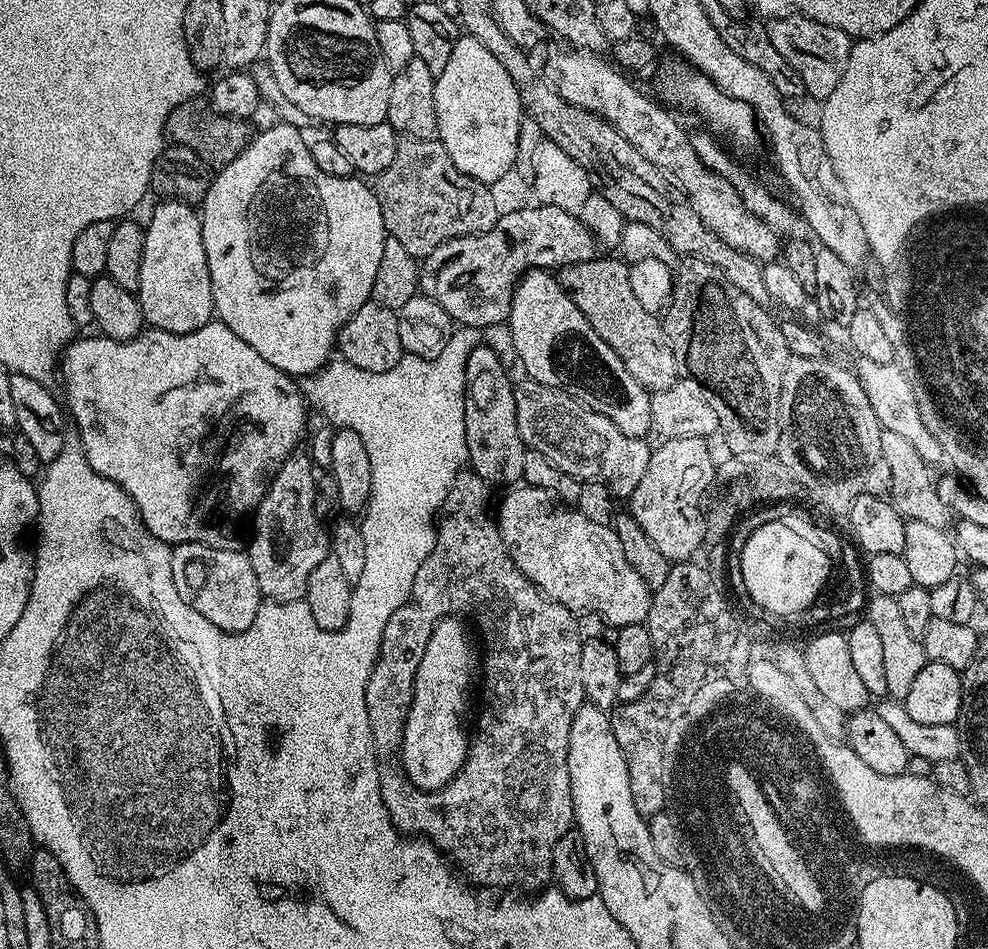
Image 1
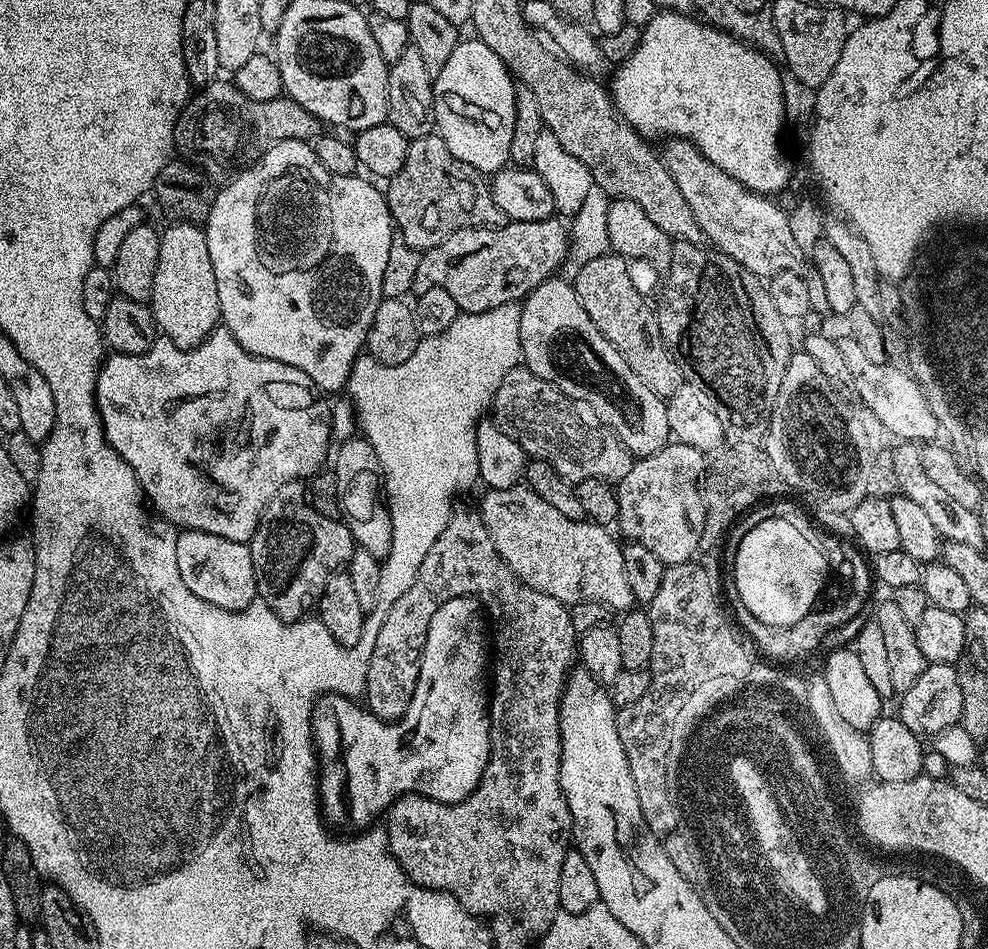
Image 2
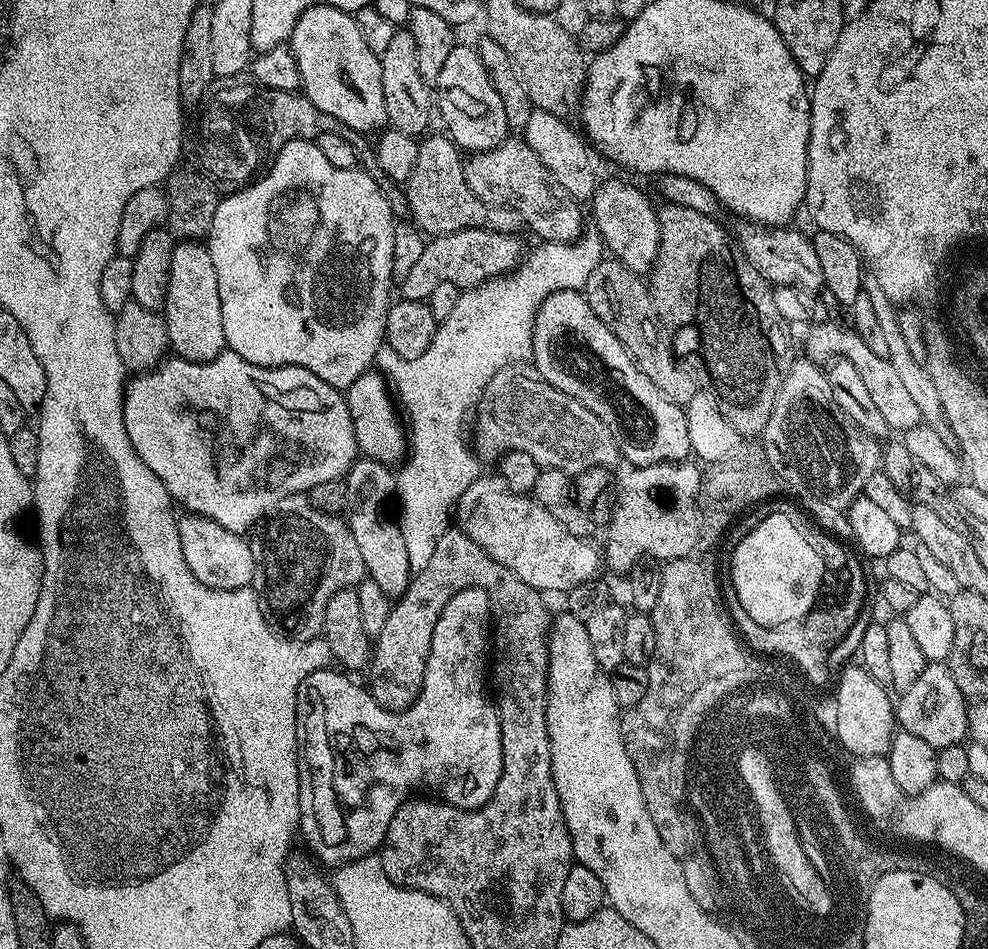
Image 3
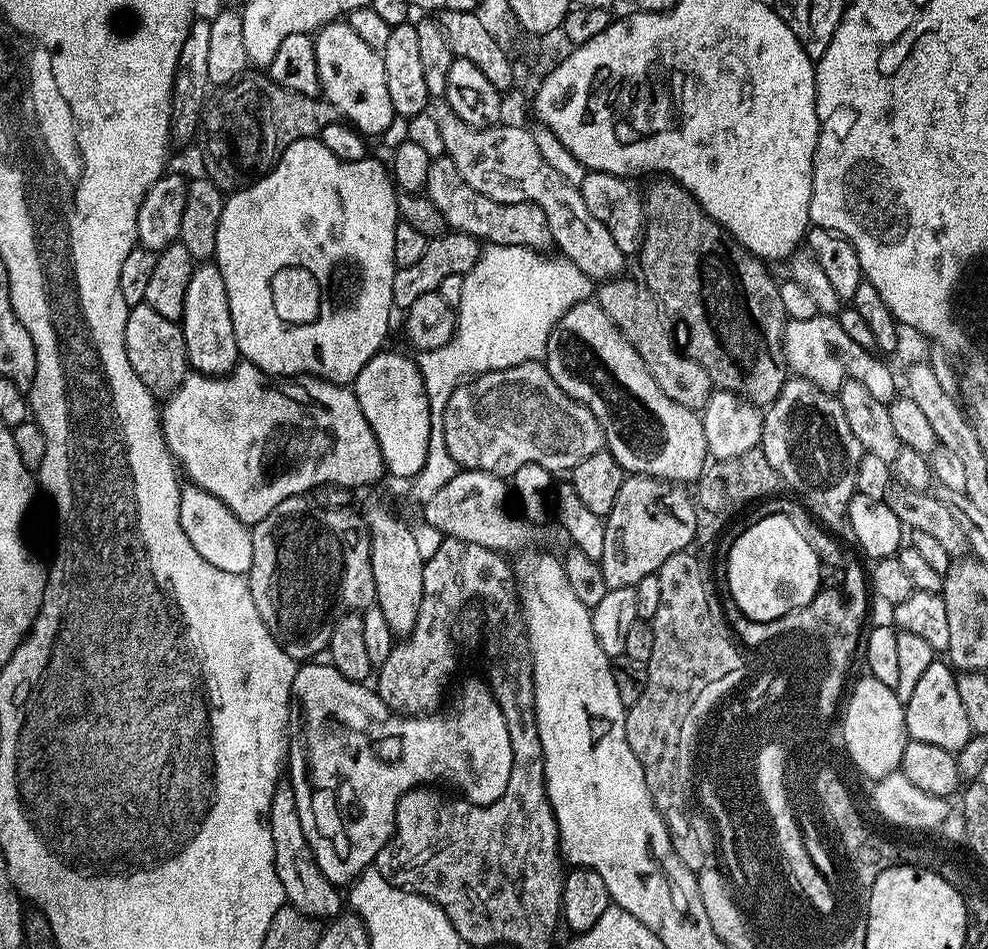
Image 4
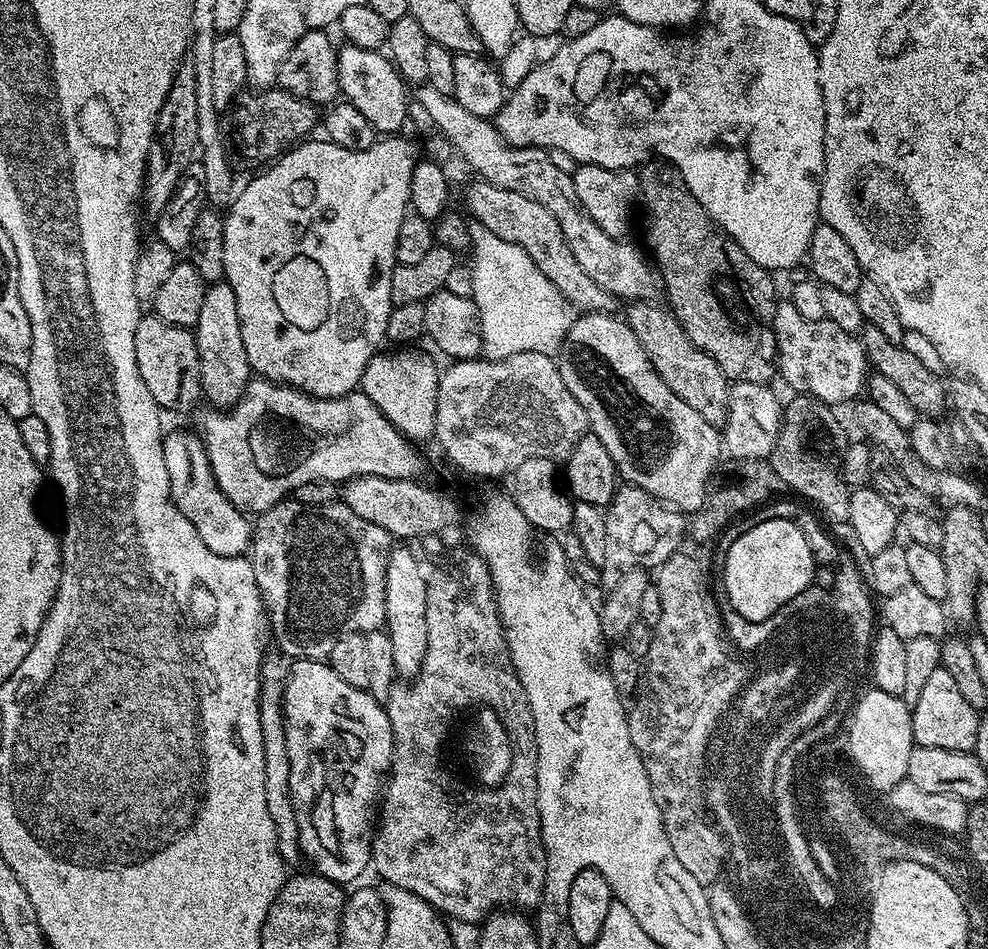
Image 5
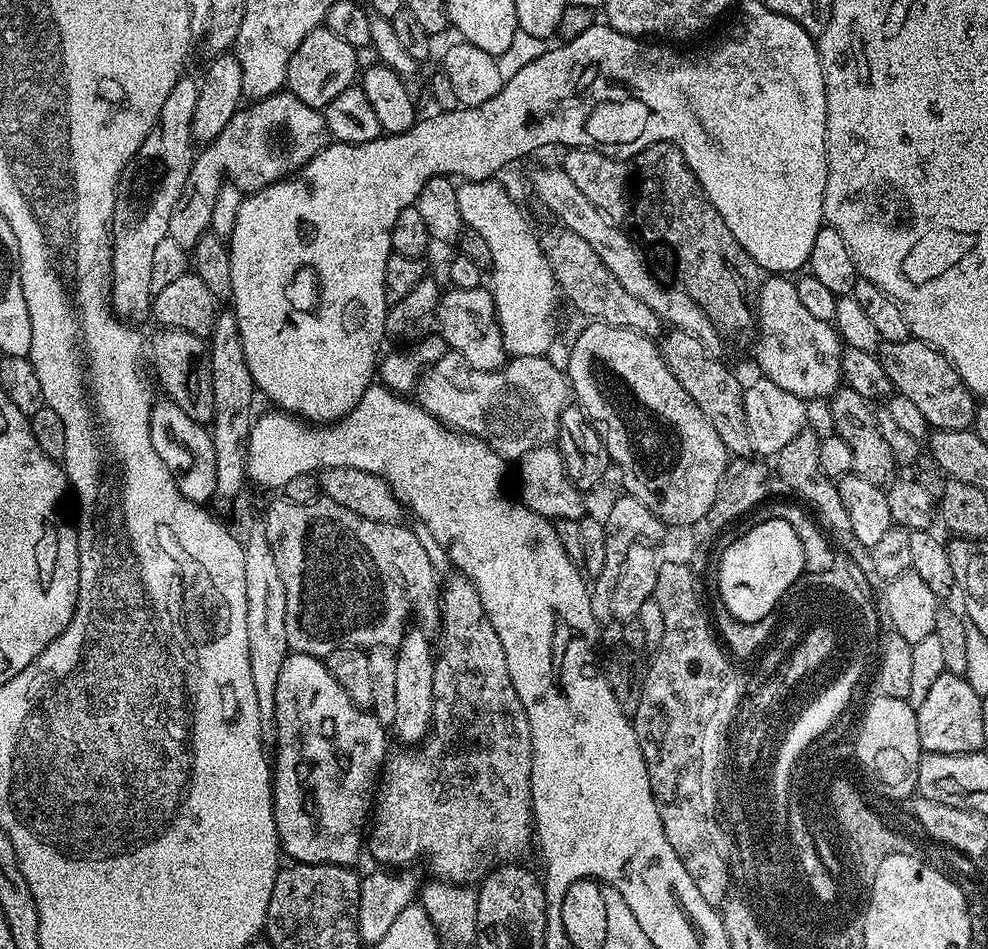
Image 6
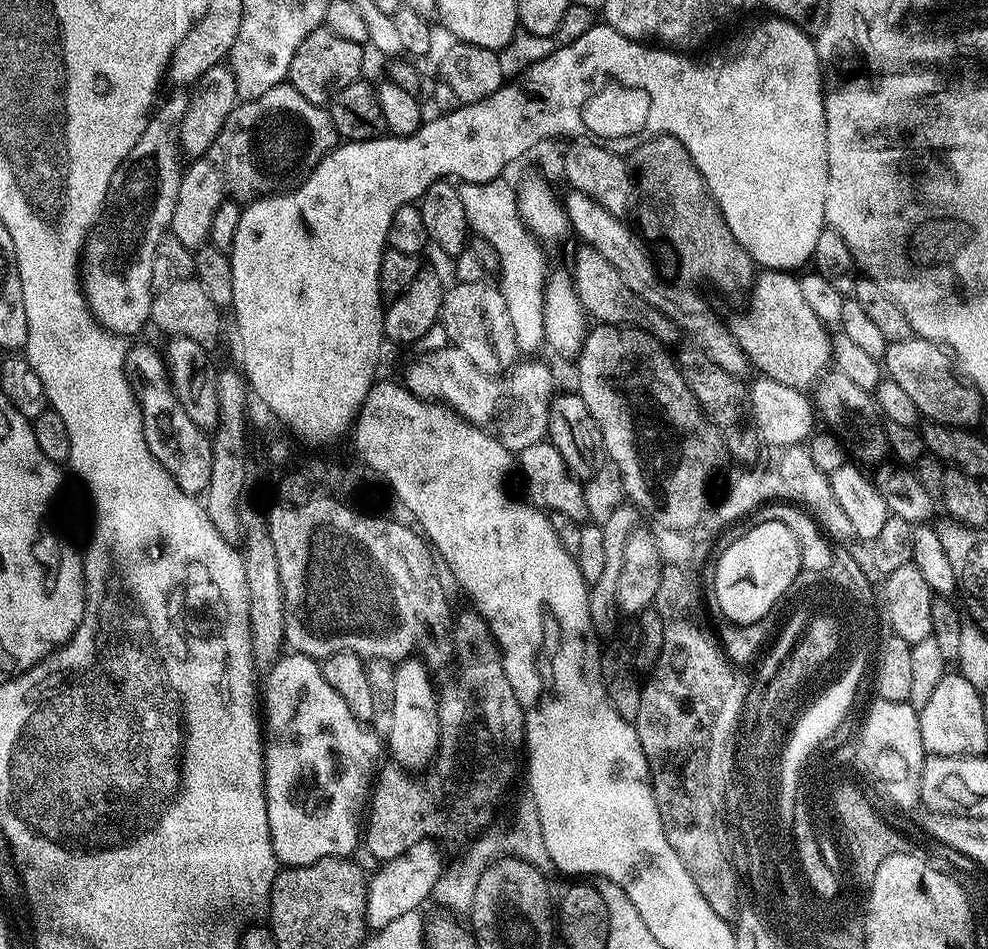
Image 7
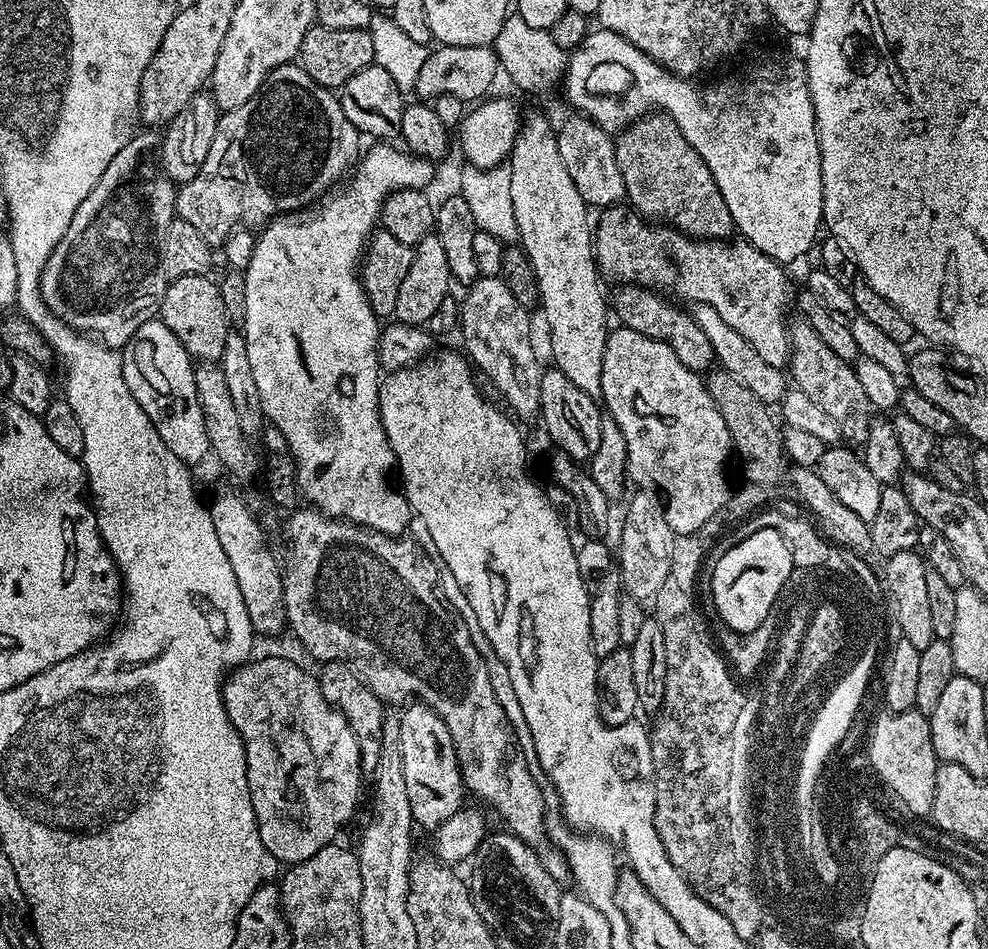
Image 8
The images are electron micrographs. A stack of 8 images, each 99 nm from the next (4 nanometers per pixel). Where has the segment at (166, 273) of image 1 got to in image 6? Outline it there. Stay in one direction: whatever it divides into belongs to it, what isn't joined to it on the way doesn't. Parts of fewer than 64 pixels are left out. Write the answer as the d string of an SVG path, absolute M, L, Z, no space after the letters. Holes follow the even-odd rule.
M221 311L216 317L212 334L207 341L208 365L214 386L214 414L210 431L214 442L214 466L216 467L216 496L236 496L246 485L247 439L252 429L254 411L252 399L258 389L252 380L250 366L246 366L246 354L242 350L242 338L238 330L235 311Z

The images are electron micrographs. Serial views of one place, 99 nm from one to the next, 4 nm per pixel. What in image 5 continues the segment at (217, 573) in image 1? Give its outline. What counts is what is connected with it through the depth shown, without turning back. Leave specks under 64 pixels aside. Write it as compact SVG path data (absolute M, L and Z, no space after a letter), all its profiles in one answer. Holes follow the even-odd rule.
M195 431L168 432L164 438L162 458L166 458L166 474L170 474L170 494L174 506L198 530L198 536L214 554L244 556L252 543L253 525L249 517L235 508L226 494L216 484L210 458L203 440Z

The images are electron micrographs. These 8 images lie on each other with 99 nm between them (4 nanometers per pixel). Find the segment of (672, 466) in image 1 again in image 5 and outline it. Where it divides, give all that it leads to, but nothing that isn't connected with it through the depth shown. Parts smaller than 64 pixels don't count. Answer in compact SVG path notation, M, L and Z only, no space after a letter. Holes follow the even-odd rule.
M625 483L617 487L614 498L606 505L606 562L600 569L601 589L618 586L618 582L629 570L644 570L661 559L660 548L671 549L672 540L680 546L686 540L685 513L657 500L646 490Z

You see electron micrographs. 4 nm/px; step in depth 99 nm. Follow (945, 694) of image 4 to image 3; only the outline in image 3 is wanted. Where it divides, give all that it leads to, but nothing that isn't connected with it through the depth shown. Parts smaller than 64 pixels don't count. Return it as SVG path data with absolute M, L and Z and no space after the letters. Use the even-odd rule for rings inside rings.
M929 662L926 670L910 686L910 690L899 693L895 701L896 723L901 729L914 738L922 738L937 750L946 746L960 746L968 735L968 704L958 690L958 682L954 682L954 674L944 662Z

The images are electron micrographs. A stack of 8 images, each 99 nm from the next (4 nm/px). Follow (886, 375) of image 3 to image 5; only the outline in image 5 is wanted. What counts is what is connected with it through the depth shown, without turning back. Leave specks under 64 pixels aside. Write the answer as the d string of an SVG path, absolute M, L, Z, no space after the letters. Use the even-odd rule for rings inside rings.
M791 302L777 303L772 329L776 335L778 376L793 388L793 393L812 396L823 404L837 406L847 400L855 401L865 391L870 365L861 341L853 333L834 326L834 322L826 318L806 322Z

